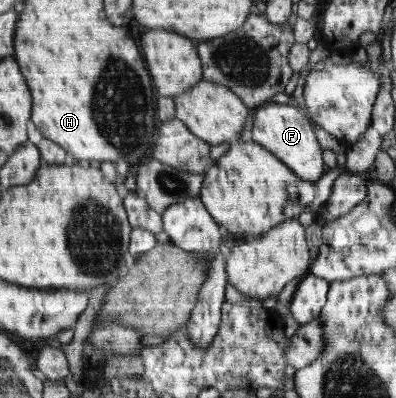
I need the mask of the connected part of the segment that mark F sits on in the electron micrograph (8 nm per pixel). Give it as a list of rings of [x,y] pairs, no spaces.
[[[268,102],[258,109],[254,109],[252,127],[252,141],[258,142],[273,155],[276,155],[287,167],[290,167],[296,175],[303,180],[318,181],[326,171],[322,147],[318,143],[318,137],[314,133],[310,121],[298,107],[294,105],[280,105]]]

